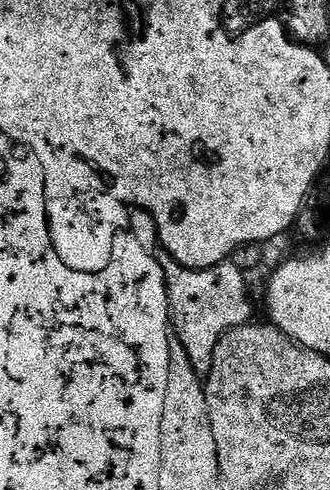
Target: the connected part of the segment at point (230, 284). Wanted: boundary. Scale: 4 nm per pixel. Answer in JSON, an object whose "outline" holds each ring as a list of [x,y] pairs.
{"outline":[[[159,249],[156,257],[166,281],[173,337],[184,344],[184,352],[188,352],[188,360],[192,360],[194,371],[200,376],[210,374],[216,344],[220,344],[222,337],[230,330],[247,325],[253,319],[250,317],[254,314],[254,302],[246,287],[247,275],[228,260],[212,268],[189,270],[166,250]]]}

